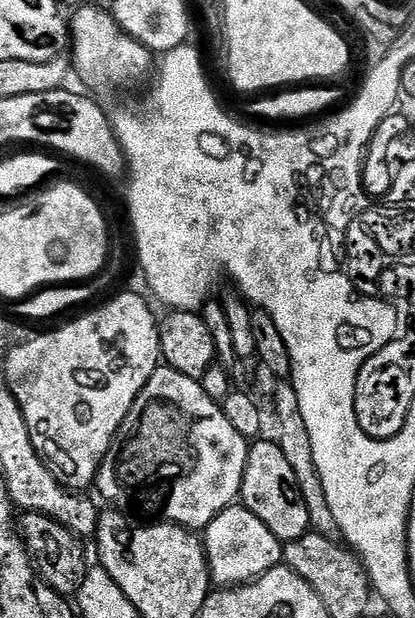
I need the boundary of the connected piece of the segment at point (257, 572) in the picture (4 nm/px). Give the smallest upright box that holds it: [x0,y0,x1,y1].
[203,505,284,589]

